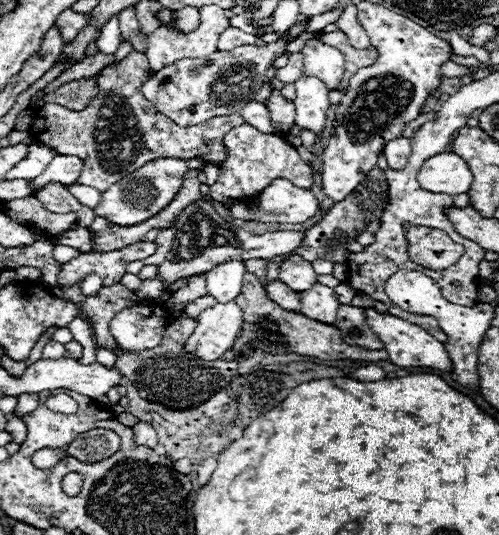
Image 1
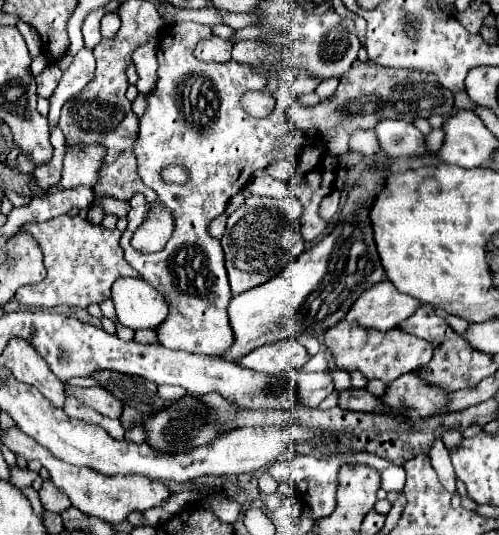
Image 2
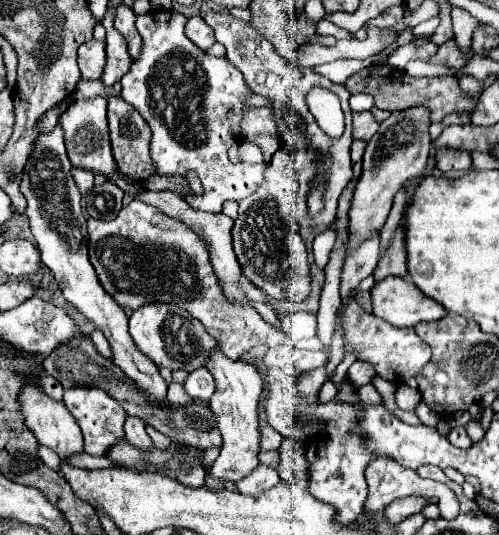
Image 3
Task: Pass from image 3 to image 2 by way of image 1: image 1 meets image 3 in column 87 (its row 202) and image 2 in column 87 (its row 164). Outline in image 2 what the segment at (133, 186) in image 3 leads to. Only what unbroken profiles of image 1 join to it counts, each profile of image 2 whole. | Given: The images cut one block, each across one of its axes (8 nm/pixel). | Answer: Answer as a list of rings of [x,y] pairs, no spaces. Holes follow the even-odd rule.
[[[80,144],[80,146],[66,146],[66,154],[63,159],[62,180],[58,188],[48,190],[48,194],[60,192],[64,188],[76,188],[76,186],[88,186],[92,188],[98,182],[100,164],[106,156],[106,150],[102,144]]]

